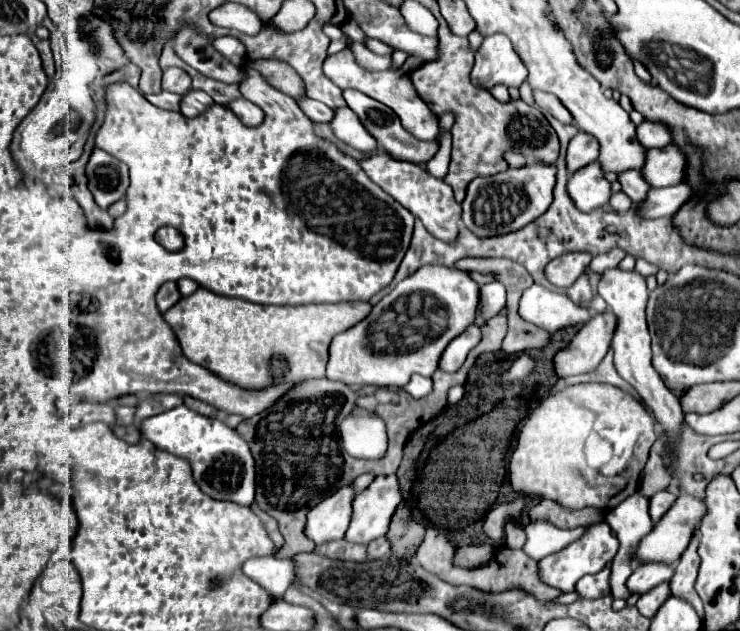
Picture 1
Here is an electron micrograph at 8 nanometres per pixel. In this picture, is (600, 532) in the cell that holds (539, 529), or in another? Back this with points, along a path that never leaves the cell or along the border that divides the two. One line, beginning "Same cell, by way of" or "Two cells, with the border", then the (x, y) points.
Two cells, with the border (539, 561), (546, 558), (546, 556), (550, 556), (550, 554), (560, 552), (568, 544), (580, 538), (586, 532), (586, 527)

